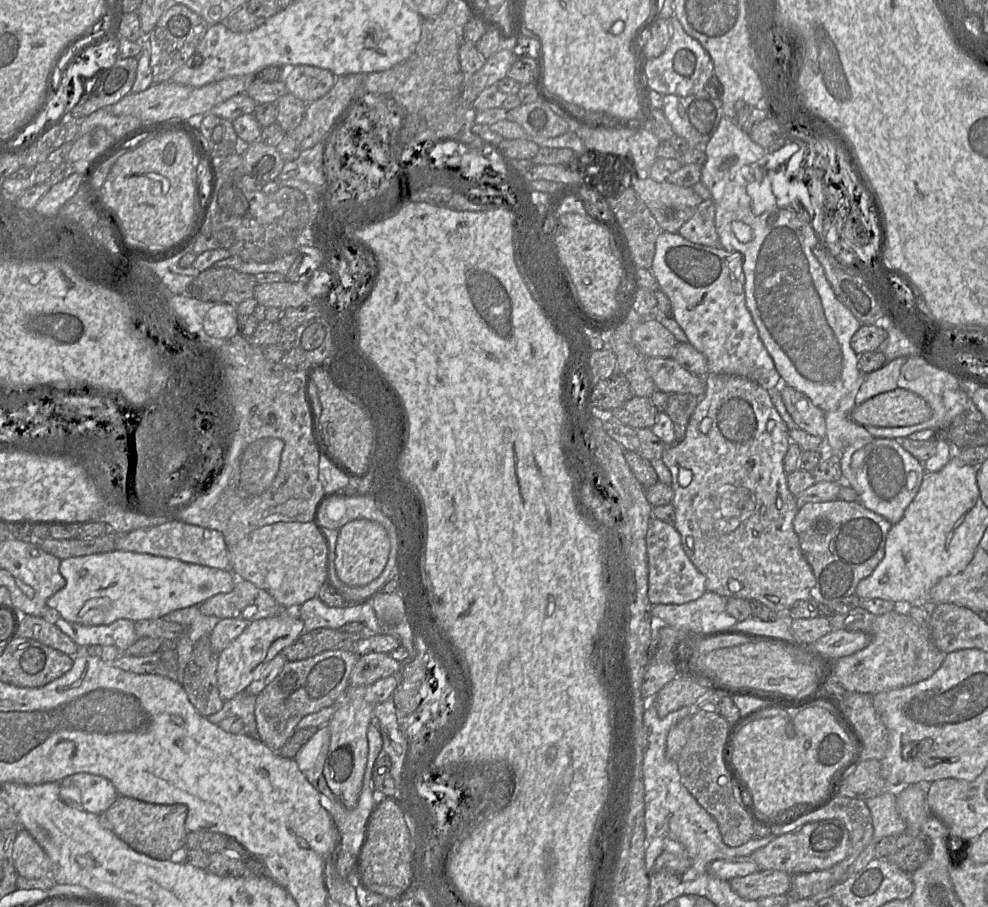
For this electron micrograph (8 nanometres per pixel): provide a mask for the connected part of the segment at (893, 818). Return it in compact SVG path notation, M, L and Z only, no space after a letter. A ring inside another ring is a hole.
M887 790L865 800L871 812L875 841L906 830L907 825L898 811L896 800L896 790Z

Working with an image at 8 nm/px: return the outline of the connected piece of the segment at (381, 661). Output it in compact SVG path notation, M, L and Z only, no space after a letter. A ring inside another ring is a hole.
M369 653L359 657L350 678L350 687L369 686L379 679L398 675L402 664L389 653Z

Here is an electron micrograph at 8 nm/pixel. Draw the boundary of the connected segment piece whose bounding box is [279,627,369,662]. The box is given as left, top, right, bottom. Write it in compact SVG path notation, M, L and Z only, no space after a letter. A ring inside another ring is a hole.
M365 627L365 633L343 633L339 631L338 629L330 629L330 628L317 628L314 629L308 633L301 634L296 641L294 641L291 645L284 648L279 654L283 654L288 662L294 662L299 660L304 660L313 656L316 656L322 652L330 651L330 650L341 650L341 649L351 649L354 642L362 639L365 637L365 635L369 635L369 633L366 632Z

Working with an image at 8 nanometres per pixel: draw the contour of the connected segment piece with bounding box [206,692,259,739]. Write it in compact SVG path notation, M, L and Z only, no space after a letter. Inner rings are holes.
M245 692L237 694L232 699L224 702L222 708L206 717L213 724L218 725L221 720L229 716L237 716L243 722L243 732L252 738L259 739L257 724L255 719L256 696L246 694Z

